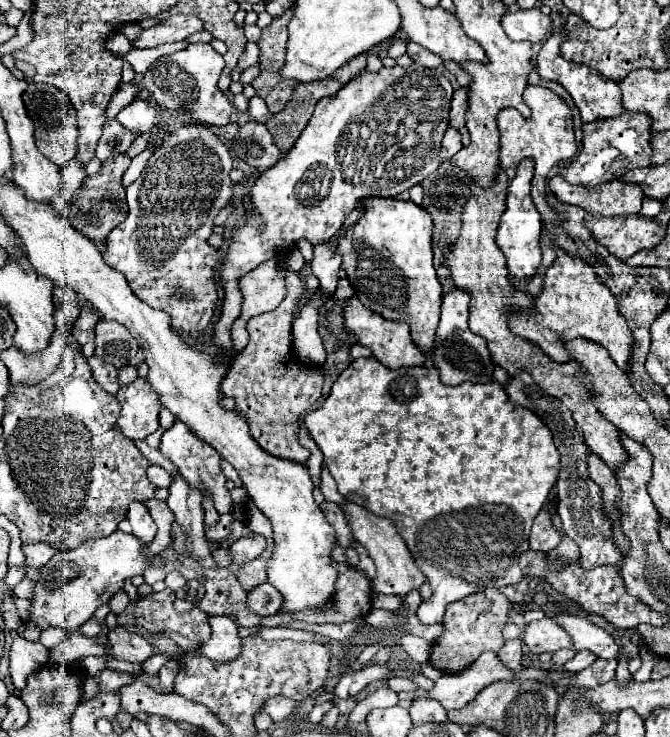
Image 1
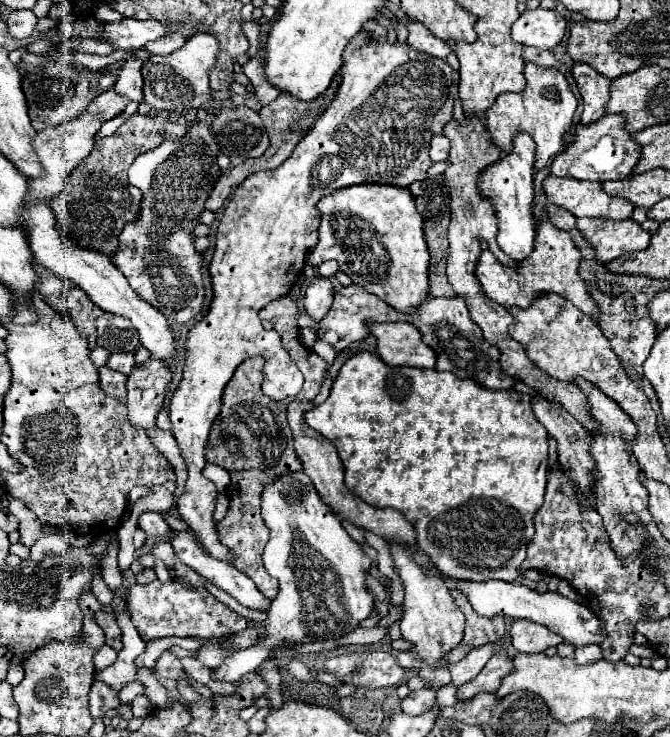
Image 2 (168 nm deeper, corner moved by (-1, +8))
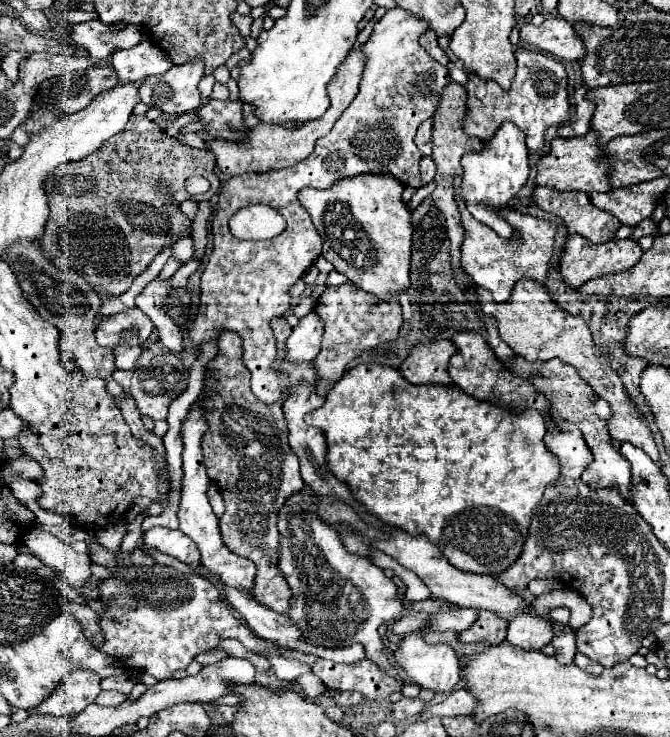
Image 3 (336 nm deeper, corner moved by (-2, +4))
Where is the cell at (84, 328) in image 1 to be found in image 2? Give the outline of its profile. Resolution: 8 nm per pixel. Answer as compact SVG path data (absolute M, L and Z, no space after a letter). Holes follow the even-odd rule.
M100 345L90 349L90 359L92 359L92 363L94 363L96 367L102 367L102 365L106 365L108 357L110 357L110 353L108 353L108 351L104 351Z

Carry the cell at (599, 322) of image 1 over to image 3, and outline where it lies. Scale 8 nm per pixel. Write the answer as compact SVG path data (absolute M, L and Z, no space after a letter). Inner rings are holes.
M459 189L455 191L455 201L461 213L461 227L465 229L465 237L461 243L461 267L471 277L471 281L479 287L491 291L493 299L503 303L509 299L513 283L521 277L535 279L545 283L549 259L553 255L553 237L555 237L555 223L547 219L537 219L531 215L523 215L513 209L501 209L501 217L513 227L513 235L509 239L499 237L491 227L479 223L465 207L465 201L459 197Z

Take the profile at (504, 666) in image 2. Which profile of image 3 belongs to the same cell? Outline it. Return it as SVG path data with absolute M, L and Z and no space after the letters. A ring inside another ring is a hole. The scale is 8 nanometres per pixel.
M457 689L451 691L449 697L437 705L429 705L421 715L419 721L427 721L431 717L459 717L459 715L473 715L477 703L475 697L471 697L469 691L465 689Z

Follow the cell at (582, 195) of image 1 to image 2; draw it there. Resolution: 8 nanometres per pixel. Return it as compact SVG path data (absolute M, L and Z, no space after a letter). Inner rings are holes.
M548 175L544 179L544 191L550 203L568 209L576 217L628 219L634 211L632 203L606 195L606 191L602 191L602 185L594 181L578 181Z

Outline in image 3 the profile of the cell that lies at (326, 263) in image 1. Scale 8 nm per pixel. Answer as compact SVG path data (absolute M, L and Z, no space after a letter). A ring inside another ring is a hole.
M309 313L299 321L291 337L287 339L287 353L283 361L291 361L291 363L313 361L319 355L321 335L323 335L321 319L315 313Z

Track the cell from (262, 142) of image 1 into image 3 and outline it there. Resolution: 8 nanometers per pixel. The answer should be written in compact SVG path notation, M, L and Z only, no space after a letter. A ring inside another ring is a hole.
M209 99L203 107L199 107L197 115L203 125L207 125L207 133L211 137L223 137L231 141L241 141L247 135L247 127L243 123L243 111L239 101L215 101Z

